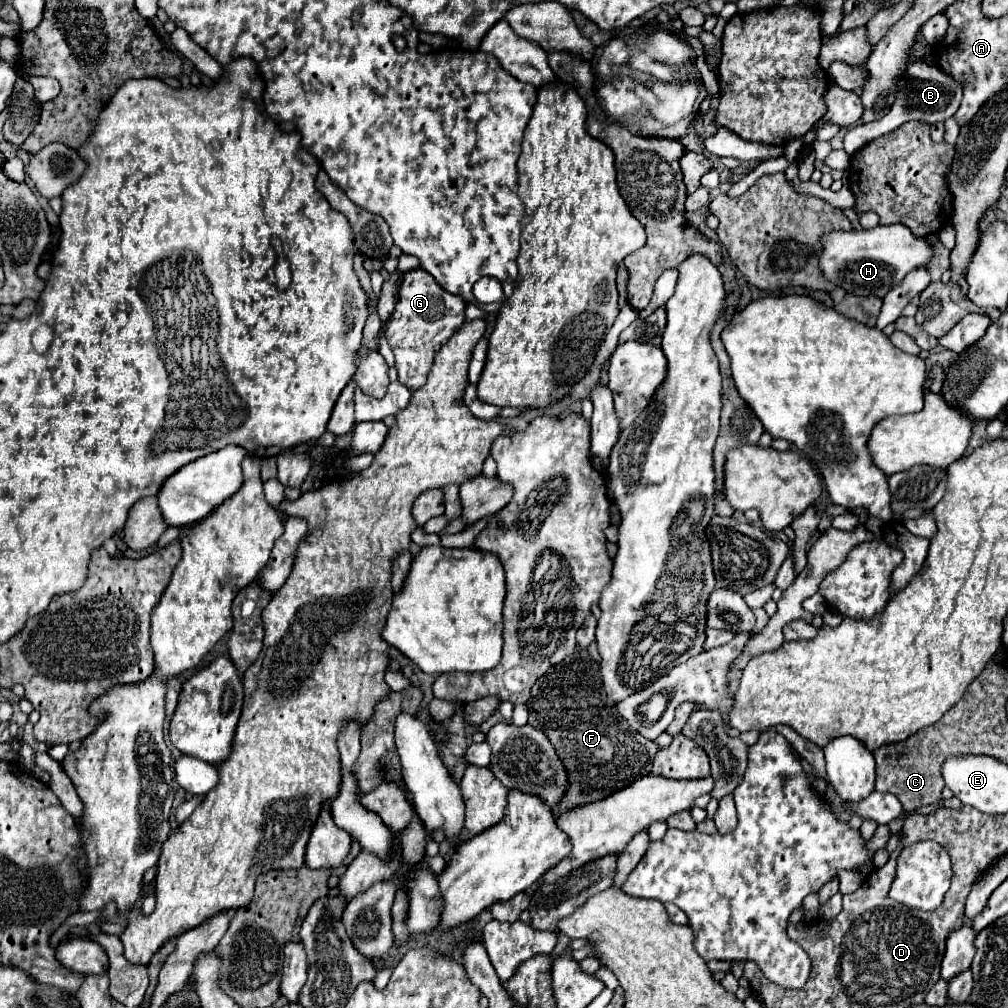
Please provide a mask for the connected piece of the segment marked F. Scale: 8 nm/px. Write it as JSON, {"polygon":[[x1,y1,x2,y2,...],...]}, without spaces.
{"polygon":[[586,651,568,655,542,675,534,683,526,707,530,711,528,723,532,727,542,727,570,773,570,789,560,807,594,803,608,797,618,787,624,789,638,777,650,773,652,761,660,751,654,741,630,733,626,721,618,717,614,703,604,693,598,663]]}

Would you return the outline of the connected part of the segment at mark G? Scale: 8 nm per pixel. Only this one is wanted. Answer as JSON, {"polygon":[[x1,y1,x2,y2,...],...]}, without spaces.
{"polygon":[[414,269,404,273,398,291,396,309,386,321,386,329,384,329,386,341,396,357,398,381,402,385,414,391,422,385,422,381,426,381,434,353,456,333,456,329,462,327,464,309,466,309,464,299,444,291,436,283,436,279,424,269]]}

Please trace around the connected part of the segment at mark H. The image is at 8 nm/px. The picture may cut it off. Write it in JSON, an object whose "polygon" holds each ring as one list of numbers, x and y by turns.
{"polygon":[[878,225,870,231,832,231,820,237,820,271,836,287,852,295,876,295,884,297,890,287,898,285,910,269,928,265,932,257,932,245,924,237,910,235,906,225]]}

